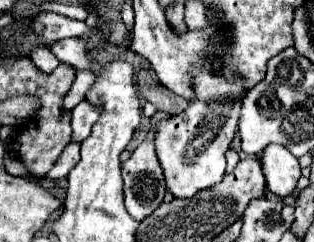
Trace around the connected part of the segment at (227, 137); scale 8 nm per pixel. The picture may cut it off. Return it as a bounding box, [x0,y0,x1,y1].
[153,70,243,198]

